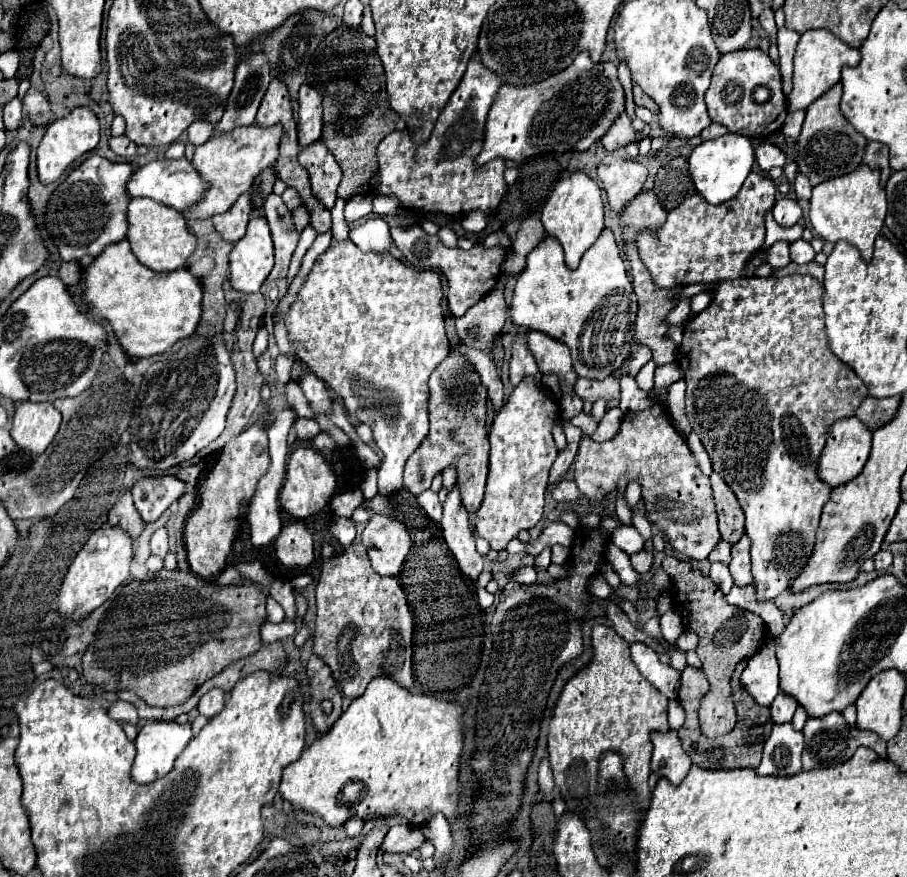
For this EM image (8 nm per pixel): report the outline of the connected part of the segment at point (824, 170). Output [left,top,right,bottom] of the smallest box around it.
[796,83,866,185]

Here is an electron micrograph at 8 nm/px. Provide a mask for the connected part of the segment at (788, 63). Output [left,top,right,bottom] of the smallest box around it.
[776,27,800,93]

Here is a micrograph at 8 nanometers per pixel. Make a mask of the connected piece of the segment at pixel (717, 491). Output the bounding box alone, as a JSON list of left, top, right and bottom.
[710,473,744,543]

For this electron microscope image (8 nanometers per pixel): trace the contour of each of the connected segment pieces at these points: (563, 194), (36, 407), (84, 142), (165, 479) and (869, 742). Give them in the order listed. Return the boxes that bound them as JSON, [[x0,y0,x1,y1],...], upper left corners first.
[[542,171,604,269],[12,401,62,455],[38,107,100,185],[132,475,184,523],[802,713,886,769]]

